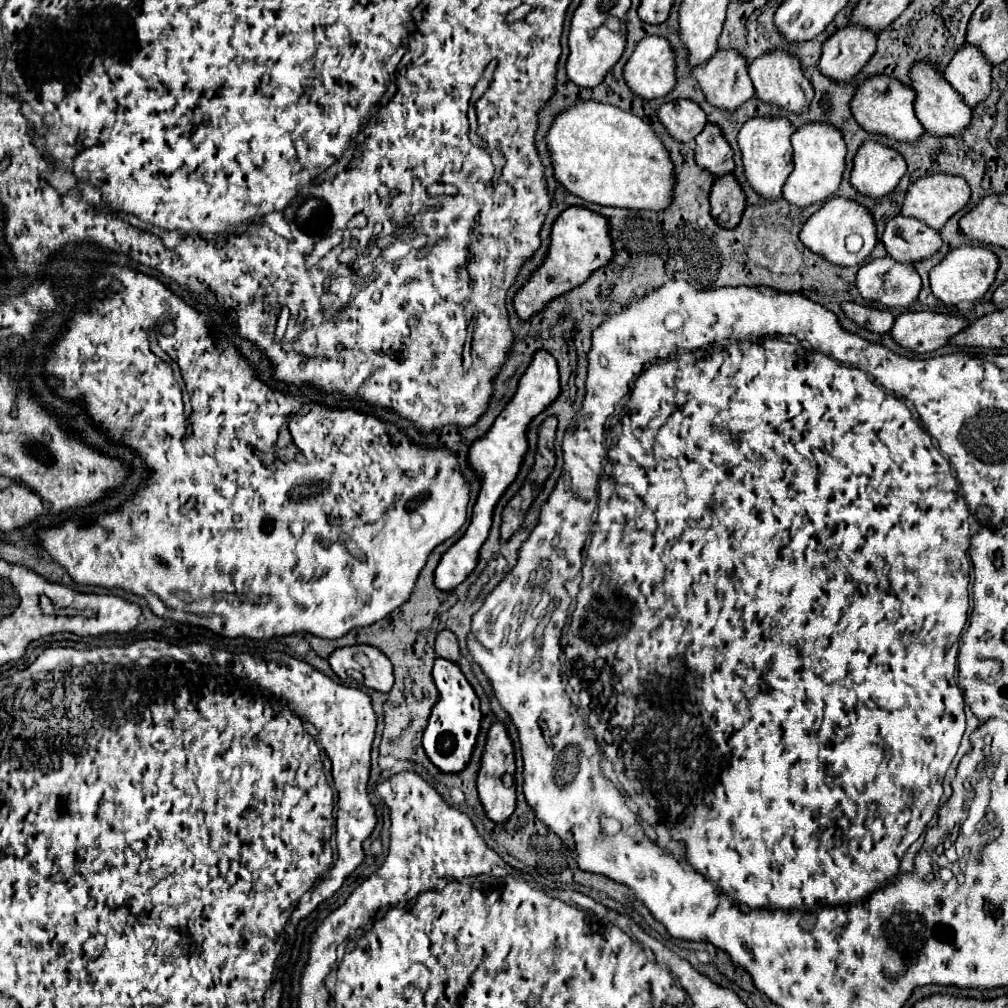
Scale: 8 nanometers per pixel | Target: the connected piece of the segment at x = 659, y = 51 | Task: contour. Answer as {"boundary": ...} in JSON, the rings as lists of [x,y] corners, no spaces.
{"boundary":[[[664,37],[642,39],[624,65],[624,81],[636,97],[646,101],[668,95],[676,83],[668,41]]]}

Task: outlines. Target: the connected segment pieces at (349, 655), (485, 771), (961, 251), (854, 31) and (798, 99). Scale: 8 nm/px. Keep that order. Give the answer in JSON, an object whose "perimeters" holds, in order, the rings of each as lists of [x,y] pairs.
{"perimeters":[[[[352,645],[352,647],[340,647],[330,657],[328,663],[332,671],[346,679],[346,671],[354,669],[362,675],[360,685],[388,693],[392,687],[392,665],[388,663],[388,657],[370,645]]],[[[494,723],[488,729],[484,753],[480,757],[480,769],[478,769],[478,775],[476,775],[476,789],[478,789],[480,803],[486,811],[486,815],[494,823],[504,823],[516,807],[516,789],[514,789],[512,775],[514,775],[514,747],[512,747],[512,741],[506,733],[506,727],[502,723]]],[[[964,245],[964,247],[952,249],[944,257],[944,261],[930,271],[930,287],[932,287],[932,293],[948,305],[958,305],[962,301],[978,301],[990,289],[996,269],[998,269],[998,257],[990,249]]],[[[846,25],[826,43],[818,63],[822,75],[836,83],[850,83],[876,51],[876,33]]],[[[772,51],[772,55],[758,57],[750,65],[748,73],[750,73],[750,79],[754,83],[756,97],[762,103],[776,105],[776,107],[780,107],[784,111],[790,111],[790,113],[802,113],[802,111],[808,109],[808,105],[814,99],[814,89],[812,89],[810,81],[804,77],[798,59],[788,55],[788,53],[784,53],[784,51]]]]}

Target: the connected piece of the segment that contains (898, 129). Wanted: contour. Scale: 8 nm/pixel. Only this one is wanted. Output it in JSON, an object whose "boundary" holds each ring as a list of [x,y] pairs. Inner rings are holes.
{"boundary":[[[868,79],[858,87],[852,99],[852,115],[870,133],[914,145],[924,135],[924,127],[916,119],[914,99],[916,99],[914,89],[904,87],[902,83],[892,83],[892,79]]]}

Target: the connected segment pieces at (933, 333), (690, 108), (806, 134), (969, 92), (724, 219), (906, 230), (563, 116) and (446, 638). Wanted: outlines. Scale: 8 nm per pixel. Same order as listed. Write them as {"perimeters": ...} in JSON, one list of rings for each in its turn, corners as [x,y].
{"perimeters":[[[[908,311],[896,317],[890,335],[900,347],[914,353],[926,353],[944,347],[946,341],[964,327],[968,327],[968,321],[962,317],[930,311]]],[[[678,99],[664,103],[656,111],[660,123],[666,127],[666,131],[682,143],[692,141],[708,123],[704,111],[690,99]]],[[[822,123],[804,125],[792,135],[792,147],[794,147],[794,171],[790,173],[784,185],[786,203],[800,209],[816,203],[826,203],[828,197],[834,195],[834,191],[838,189],[844,173],[846,147],[840,131],[836,127],[828,127]]],[[[964,43],[946,67],[944,77],[962,97],[962,101],[970,109],[974,109],[990,95],[990,69],[990,63],[986,63],[986,59],[980,57],[978,51]]],[[[732,175],[718,179],[710,191],[712,219],[724,227],[734,229],[740,223],[744,211],[744,193]]],[[[896,215],[896,219],[888,221],[882,243],[888,251],[888,257],[910,265],[930,259],[942,247],[942,239],[936,231],[932,231],[922,221],[904,215]]],[[[592,99],[564,107],[546,135],[554,179],[584,201],[662,211],[672,193],[672,161],[652,127],[620,107]]],[[[440,631],[436,635],[436,655],[444,657],[448,661],[458,661],[458,641],[452,631]]]]}

